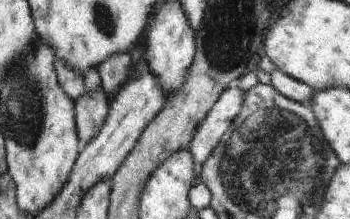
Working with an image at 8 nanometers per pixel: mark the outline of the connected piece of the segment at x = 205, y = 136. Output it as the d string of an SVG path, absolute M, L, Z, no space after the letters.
M237 83L232 84L220 95L206 118L198 125L188 150L194 159L193 167L197 182L202 164L218 146L222 135L242 110L244 99L245 92Z

